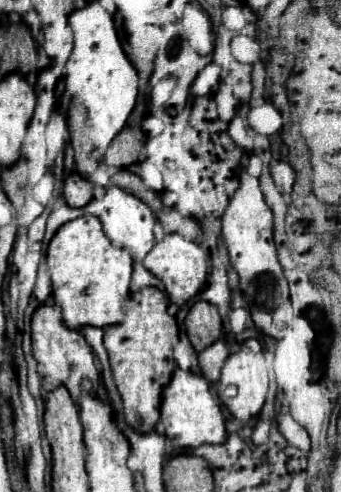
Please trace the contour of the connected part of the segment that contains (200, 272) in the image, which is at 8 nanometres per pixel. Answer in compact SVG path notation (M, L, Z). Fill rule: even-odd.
M172 233L172 235L166 235L160 243L156 243L150 249L150 253L144 259L144 267L164 283L164 289L166 289L172 303L184 305L186 301L190 301L200 291L200 287L206 281L208 255L196 243L186 241L184 237Z

